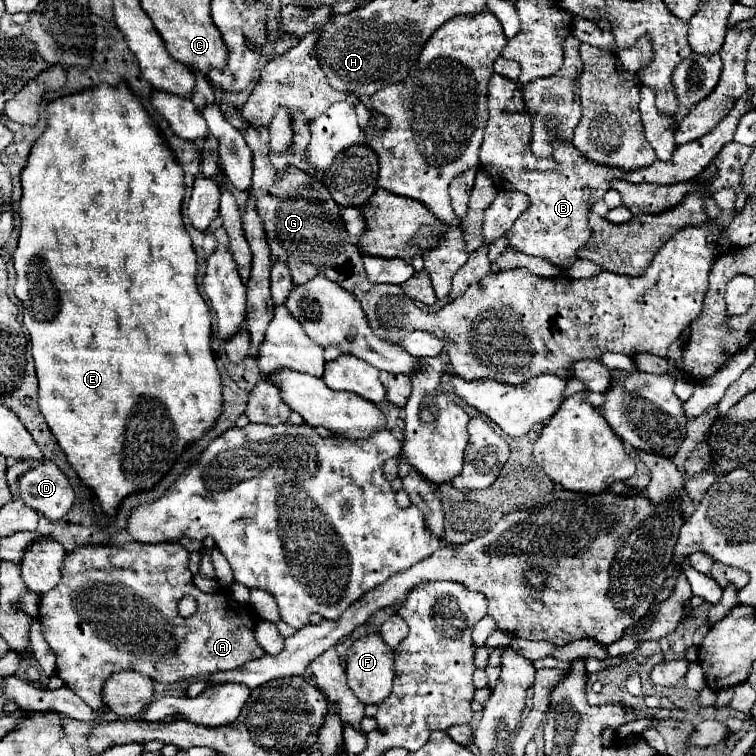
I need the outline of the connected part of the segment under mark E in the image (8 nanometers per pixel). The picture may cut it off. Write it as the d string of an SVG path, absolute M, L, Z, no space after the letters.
M101 83L85 93L71 93L49 101L45 107L45 119L47 127L33 143L27 165L21 171L23 195L17 211L21 217L21 235L13 255L13 265L17 271L15 295L25 307L23 321L29 329L31 355L35 359L39 379L39 409L59 447L65 451L69 465L95 493L103 511L113 515L129 493L151 489L169 471L169 467L173 467L185 445L197 441L221 413L221 379L211 349L211 315L197 291L197 255L181 217L185 193L183 167L173 149L165 143L159 127L149 117L141 99L129 89L127 83L119 83L115 89L107 83Z

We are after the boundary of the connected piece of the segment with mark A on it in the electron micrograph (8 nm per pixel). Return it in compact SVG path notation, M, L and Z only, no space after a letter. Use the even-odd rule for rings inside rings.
M127 543L121 547L85 545L67 553L61 583L41 595L39 621L49 647L57 655L57 677L73 689L93 711L105 709L101 697L105 681L113 673L137 671L157 683L179 683L191 677L211 675L215 671L231 671L243 663L263 657L265 651L255 639L257 617L243 603L235 603L231 593L203 593L193 585L189 571L189 553L179 543L141 545ZM183 595L197 599L197 611L191 617L181 617L177 601Z

